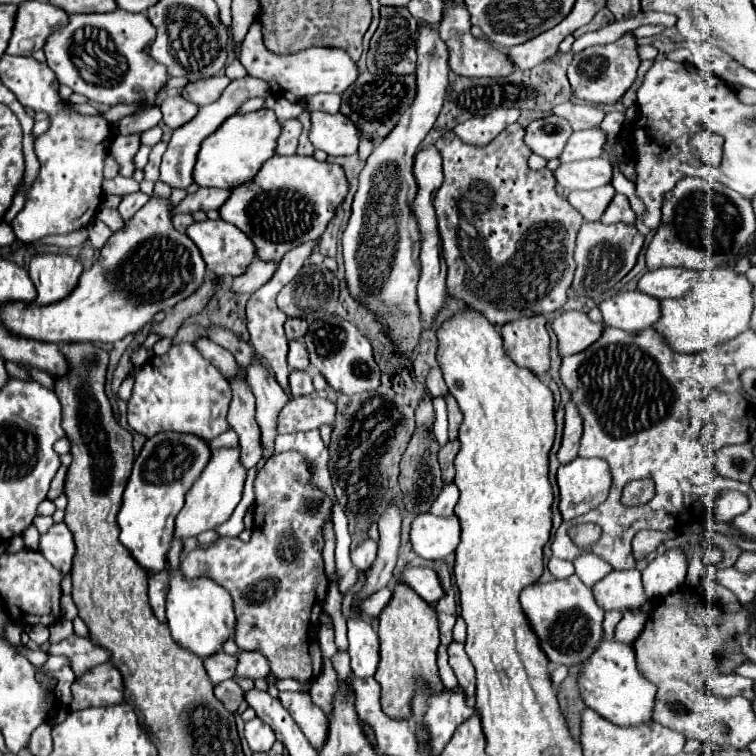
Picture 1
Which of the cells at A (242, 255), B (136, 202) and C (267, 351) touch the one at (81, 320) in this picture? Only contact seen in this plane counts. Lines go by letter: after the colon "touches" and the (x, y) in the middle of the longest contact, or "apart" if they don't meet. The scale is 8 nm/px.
A: touches (199, 251)
B: touches (139, 210)
C: apart

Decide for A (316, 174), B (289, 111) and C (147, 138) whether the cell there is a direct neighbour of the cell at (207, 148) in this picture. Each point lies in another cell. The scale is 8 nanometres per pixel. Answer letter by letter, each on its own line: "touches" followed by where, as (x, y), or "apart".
A: touches (255, 174)
B: touches (274, 113)
C: apart

